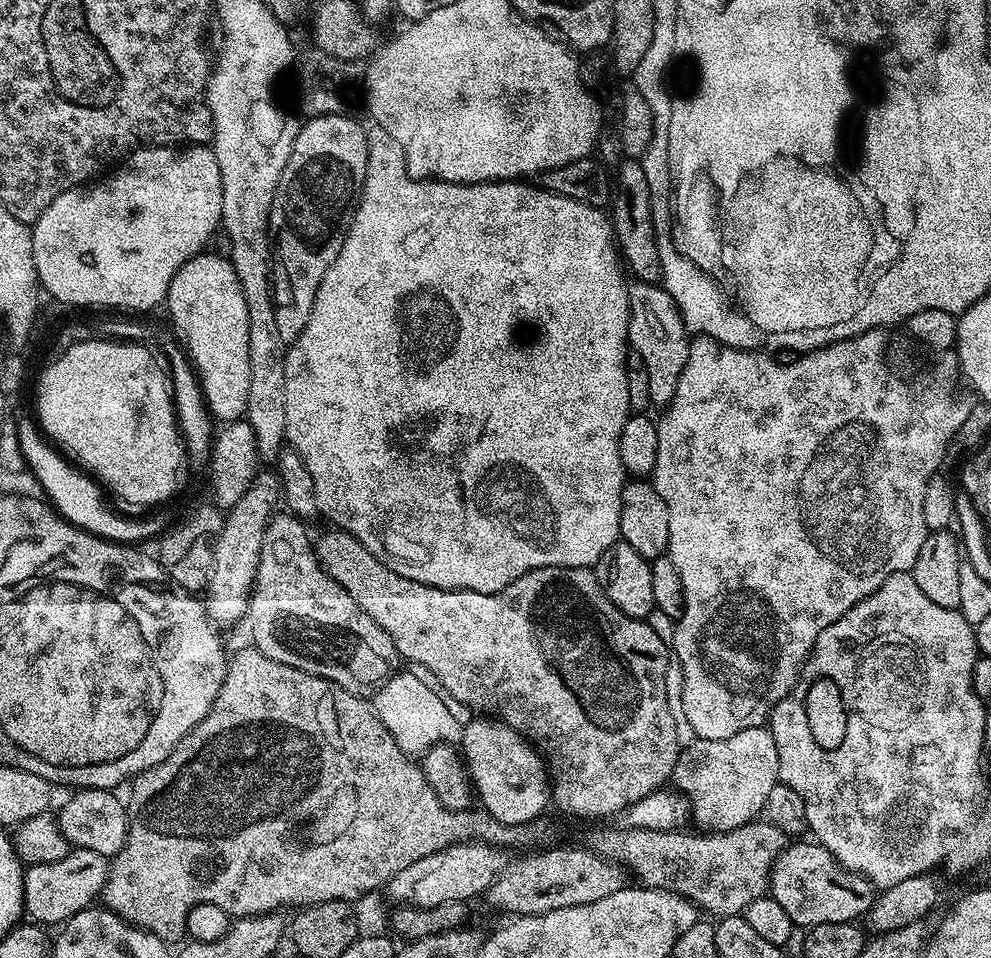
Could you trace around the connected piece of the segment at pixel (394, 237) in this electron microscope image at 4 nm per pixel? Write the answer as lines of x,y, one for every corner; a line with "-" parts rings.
378,126
367,129
368,133
368,165
364,189
360,191
360,203
356,205
356,213
352,215
352,224
348,228
346,238
342,242
342,250
338,250
338,258
334,258
334,266
326,270
326,278
322,278
322,286
318,286
318,294
314,298
314,306
310,310
310,318
297,340
291,341
285,351
286,362
286,440
287,443
306,462
306,470
310,470
310,478
314,478
314,494
316,507
321,513
332,519
331,523
342,532
349,532
370,554
374,554
394,574
402,574
402,578
410,578
414,582
422,582
435,588
453,588
459,592
481,592
490,594
502,590
510,582
522,578
530,570
562,566
563,568
592,568
610,546
620,539
620,515
622,514
622,490
626,483
626,473
622,466
622,458
618,454
618,442
622,438
622,426
626,426
630,415
630,394
626,390
626,358
630,351
628,342
628,284
621,257
618,255
616,241
612,234
612,221
601,209
580,204
574,198
562,198
553,192
532,182
502,180
487,184
448,184
445,180
414,180
408,175
408,167
404,161
402,150
386,130

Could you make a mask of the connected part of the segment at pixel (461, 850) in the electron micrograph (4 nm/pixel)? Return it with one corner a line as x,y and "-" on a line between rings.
465,842
451,844
448,848
438,850
426,858
418,858
411,866
406,866
394,878
390,878
386,885
388,896
400,906
414,908
433,908
442,906
442,902
472,902
475,896
483,897
489,886
498,878
510,861
510,856
505,849
496,847
495,844
481,844
479,842

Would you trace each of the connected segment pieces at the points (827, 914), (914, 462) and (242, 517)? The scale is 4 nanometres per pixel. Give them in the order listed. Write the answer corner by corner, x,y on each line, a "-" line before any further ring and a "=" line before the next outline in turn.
789,843
772,867
770,895
790,914
797,929
807,930
823,923
853,923
867,917
878,889
865,876
842,866
821,844
=
891,327
875,328
869,332
858,334
854,338
839,340
824,348
797,355
792,358
789,364
779,364
776,358
760,350
731,348
725,344
720,344
716,340
711,340
709,336
697,335
689,343
686,366
682,370
682,378
678,378
678,390
674,390
674,398
663,409
664,417
659,417
656,426
658,430
658,462
654,462
650,483
658,490
658,494
662,494
662,502
666,502
666,510
670,510
670,542
666,555
674,562
674,566
678,566
678,575
682,578
682,586
686,594
684,613
680,620
675,621
670,648
674,653
675,663
682,674
682,714
686,714
686,722
690,722
693,737
701,740
721,740
722,738
730,738
733,734
742,734
742,730
767,725
772,715
772,708
778,706
778,702
782,702
782,698
786,698
788,691
799,680
800,670
804,667
804,662
809,654
811,654
814,642
818,642
818,634
822,634
822,630
826,630
826,626
838,622
838,618
842,618
842,614
846,614
846,610
850,610
855,604
862,602
870,594
874,594
874,590
878,590
878,586
882,586
882,582
886,582
886,578
890,578
899,572
912,571
914,558
918,558
918,550
922,550
922,542
928,537
929,533
926,521
922,518
922,494
926,494
926,482
930,482
930,478
941,471
940,463
945,463
948,448
952,445
952,439
954,438
954,428
960,428
962,422
968,416
964,410
954,410
949,405
948,393
946,392
928,391
928,387
920,387
919,385
907,387
903,383
890,380
888,372
884,370
884,360
886,360
886,352
892,344
892,338
894,338
894,330
=
272,470
261,471
250,490
246,490
246,494
242,494
242,498
238,498
238,502
234,502
234,506
227,509
222,530
216,537
216,543
212,545
212,574
208,578
206,589
206,611
213,624
232,624
239,616
241,619
247,613
256,582
262,538
266,534
266,526
277,511
276,503
279,505
281,500
279,475

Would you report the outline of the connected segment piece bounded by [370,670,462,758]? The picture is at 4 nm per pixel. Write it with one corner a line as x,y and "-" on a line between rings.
407,670
397,671
381,688
371,693
370,703
382,726
390,730
394,742
398,742
401,750
413,758
436,744
455,745
461,739
462,726
446,711
440,692
418,682
418,678

